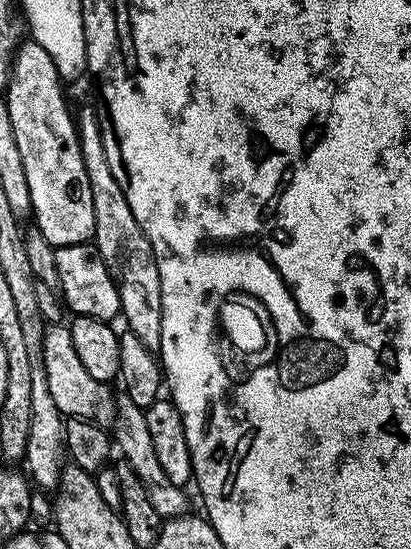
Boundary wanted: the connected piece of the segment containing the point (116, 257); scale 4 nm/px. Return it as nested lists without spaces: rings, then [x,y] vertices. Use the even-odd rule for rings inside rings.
[[[87,106],[77,114],[77,129],[79,132],[79,147],[85,164],[85,172],[89,180],[89,192],[93,192],[93,220],[95,221],[95,232],[93,235],[94,249],[99,251],[99,258],[105,264],[105,268],[111,277],[115,279],[115,286],[119,290],[119,308],[122,321],[127,321],[126,329],[145,348],[158,351],[161,344],[161,272],[157,268],[157,260],[141,224],[137,224],[137,216],[133,216],[133,208],[129,208],[127,191],[124,183],[117,176],[113,176],[113,168],[109,168],[109,156],[105,152],[103,143],[103,126],[101,118],[95,115],[95,110]]]

